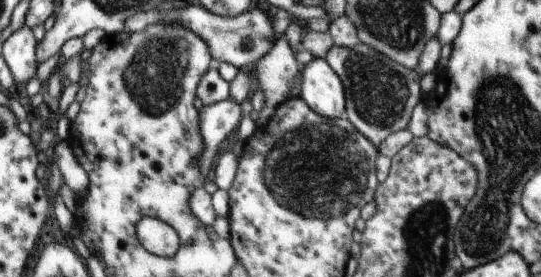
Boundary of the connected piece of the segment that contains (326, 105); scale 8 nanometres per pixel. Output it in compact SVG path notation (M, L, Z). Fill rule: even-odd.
M322 58L302 68L300 99L318 115L328 119L340 118L345 112L345 93L340 77Z

